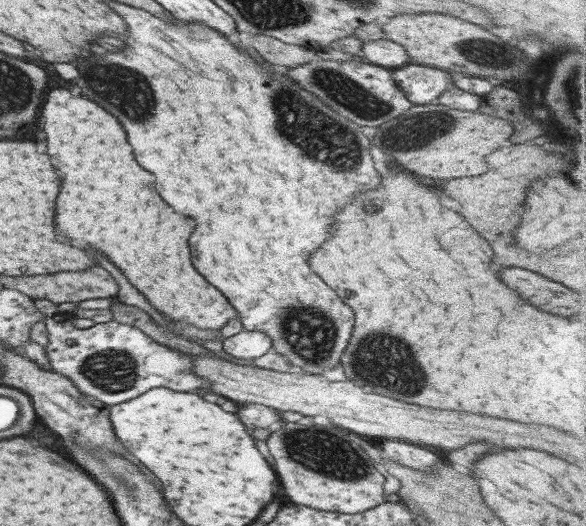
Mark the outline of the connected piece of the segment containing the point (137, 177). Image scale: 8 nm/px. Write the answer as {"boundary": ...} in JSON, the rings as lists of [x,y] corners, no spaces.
{"boundary":[[[56,88],[48,94],[48,100],[42,108],[44,132],[48,136],[48,154],[58,160],[58,170],[62,172],[62,194],[56,204],[56,228],[66,232],[68,240],[80,242],[82,246],[96,246],[94,250],[102,252],[120,272],[128,278],[130,284],[146,296],[146,300],[156,311],[202,330],[219,330],[236,316],[236,310],[228,304],[224,294],[220,294],[212,284],[208,284],[192,266],[188,236],[192,234],[196,222],[176,214],[154,190],[154,174],[140,168],[134,160],[132,146],[126,140],[126,132],[120,122],[100,108],[96,102],[72,96],[66,88]]]}

